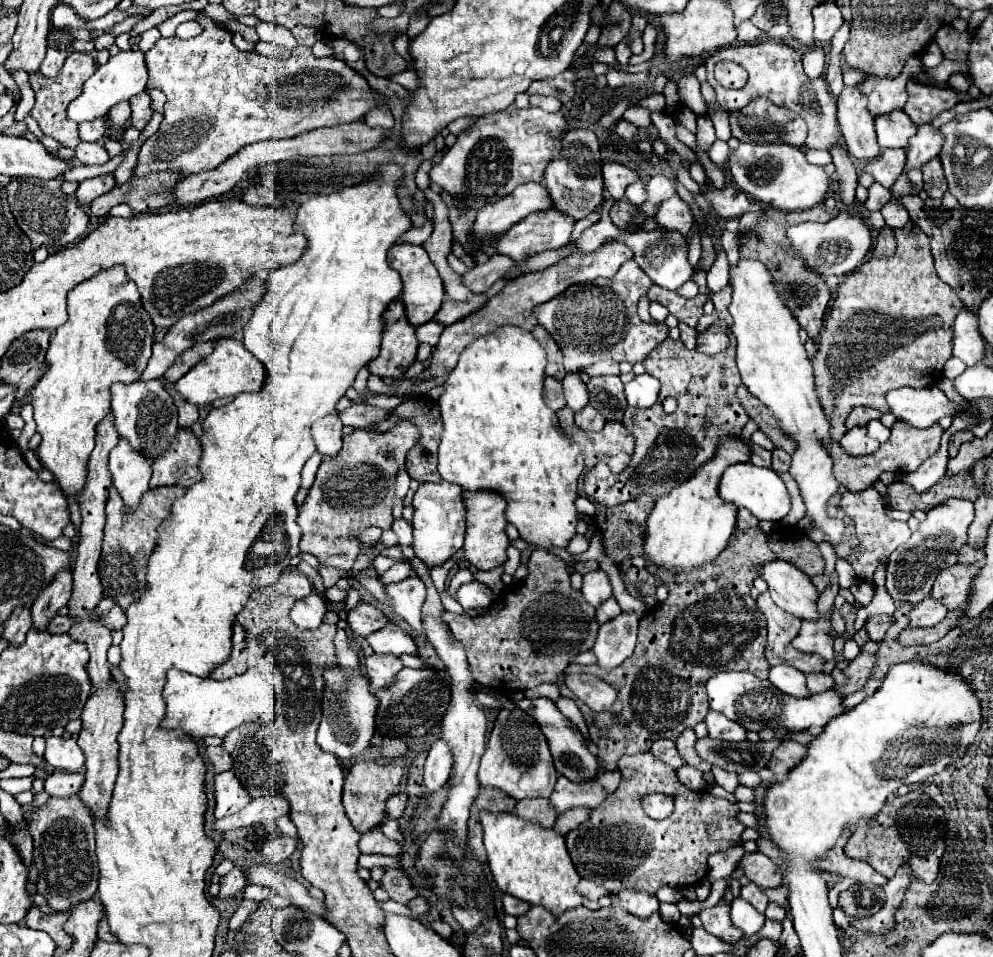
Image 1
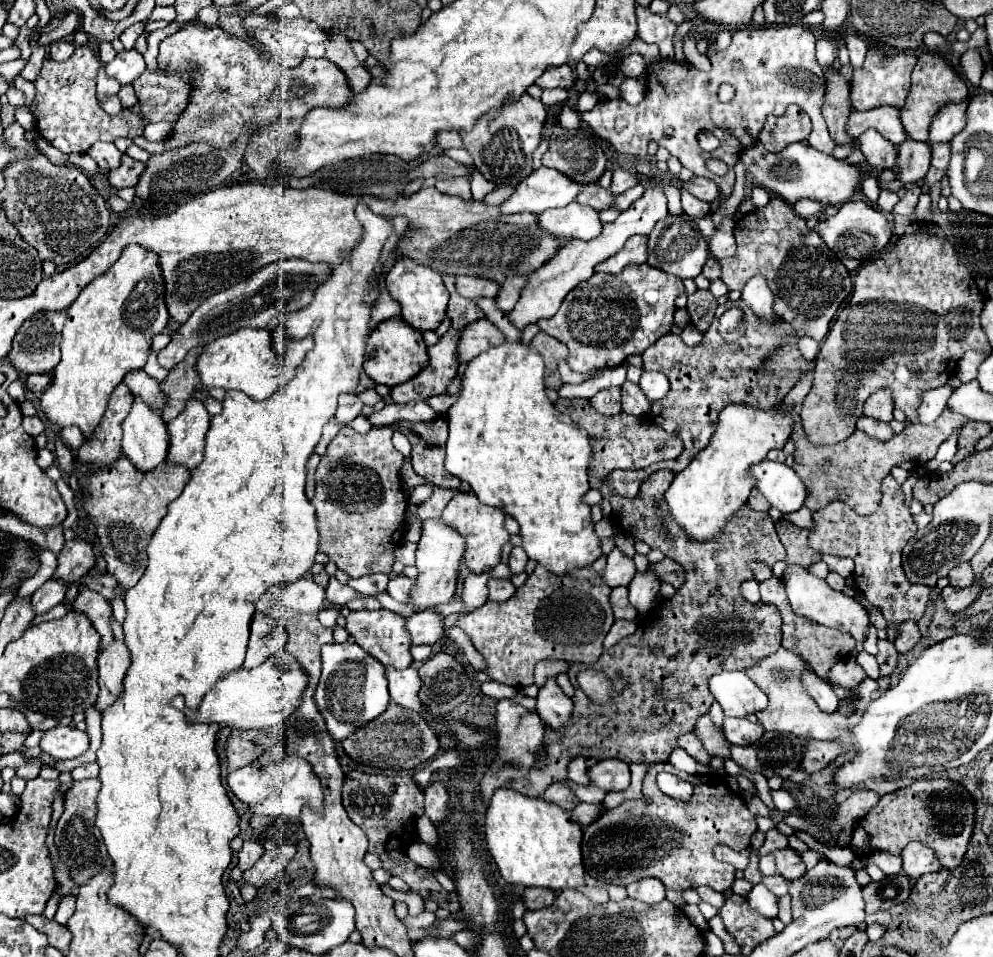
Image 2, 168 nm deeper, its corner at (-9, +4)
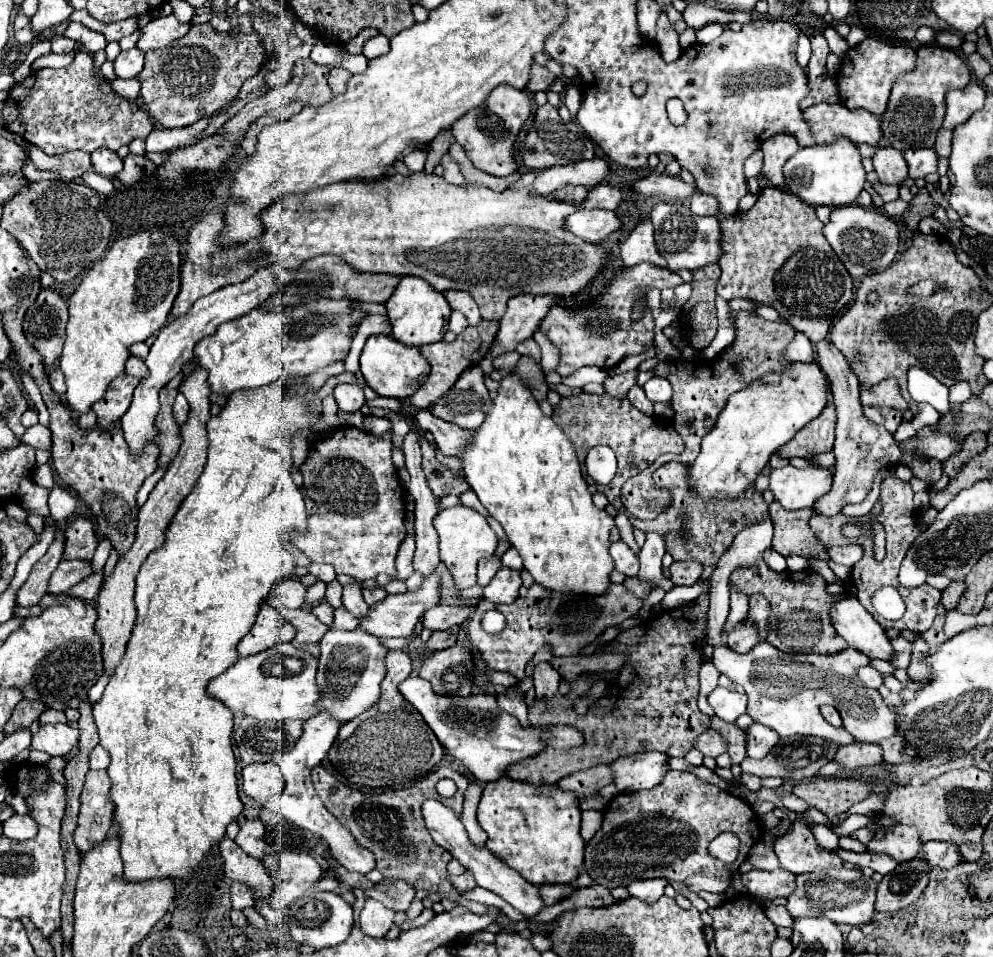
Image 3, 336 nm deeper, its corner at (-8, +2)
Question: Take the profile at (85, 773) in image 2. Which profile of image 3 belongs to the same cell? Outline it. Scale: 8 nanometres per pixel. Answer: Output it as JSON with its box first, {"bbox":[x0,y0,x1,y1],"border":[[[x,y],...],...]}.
{"bbox":[89,746,111,770],"border":[[[95,746],[95,750],[91,752],[91,760],[89,760],[89,768],[95,768],[95,770],[101,770],[101,768],[107,768],[107,764],[111,762],[111,758],[107,756],[107,750],[99,746]]]}

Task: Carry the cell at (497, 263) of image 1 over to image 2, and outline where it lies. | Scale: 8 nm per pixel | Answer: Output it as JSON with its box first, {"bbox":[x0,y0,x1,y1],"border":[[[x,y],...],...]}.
{"bbox":[456,276,498,298],"border":[[[456,276],[456,288],[466,298],[478,298],[478,296],[496,296],[498,282],[492,282],[488,278],[476,278],[476,276]]]}

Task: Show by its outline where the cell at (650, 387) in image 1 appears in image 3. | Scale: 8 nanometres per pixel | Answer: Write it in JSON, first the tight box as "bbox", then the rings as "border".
{"bbox":[643,376,671,402],"border":[[[659,376],[651,378],[643,388],[647,392],[647,398],[653,402],[669,402],[671,400],[671,384]]]}

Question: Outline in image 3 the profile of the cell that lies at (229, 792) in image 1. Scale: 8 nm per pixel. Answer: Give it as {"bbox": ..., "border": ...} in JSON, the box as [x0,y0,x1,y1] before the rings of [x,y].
{"bbox":[241,762,283,800],"border":[[[277,762],[249,764],[241,770],[243,792],[255,800],[265,800],[283,790],[283,776]]]}

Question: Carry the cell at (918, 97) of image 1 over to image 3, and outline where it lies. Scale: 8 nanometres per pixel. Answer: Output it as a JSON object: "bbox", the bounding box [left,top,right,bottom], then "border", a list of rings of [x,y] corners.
{"bbox":[881,44,971,152],"border":[[[937,44],[919,46],[915,68],[903,76],[897,76],[887,110],[881,116],[881,132],[887,142],[901,152],[907,148],[933,148],[935,136],[943,126],[945,94],[953,88],[965,88],[969,80],[971,70],[955,52]]]}

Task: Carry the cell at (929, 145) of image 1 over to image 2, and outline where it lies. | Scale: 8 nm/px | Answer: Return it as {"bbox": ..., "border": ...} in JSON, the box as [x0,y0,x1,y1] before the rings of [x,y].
{"bbox":[928,102,966,144],"border":[[[966,102],[964,104],[946,104],[942,110],[936,114],[930,126],[928,134],[928,144],[942,144],[950,142],[954,134],[958,134],[966,126]]]}

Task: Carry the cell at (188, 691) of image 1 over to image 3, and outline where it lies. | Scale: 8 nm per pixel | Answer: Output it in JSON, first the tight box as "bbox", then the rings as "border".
{"bbox":[209,642,321,720],"border":[[[281,642],[275,648],[255,656],[239,658],[221,676],[209,682],[209,694],[229,706],[233,712],[243,712],[257,720],[309,720],[317,714],[317,700],[321,696],[315,682],[317,658],[309,652],[297,650],[291,642]]]}

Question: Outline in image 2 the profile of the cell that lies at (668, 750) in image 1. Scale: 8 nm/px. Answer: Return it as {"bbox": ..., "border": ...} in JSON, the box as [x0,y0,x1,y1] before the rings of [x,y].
{"bbox":[678,732,710,764],"border":[[[688,732],[688,734],[682,734],[680,738],[678,738],[678,746],[682,748],[682,750],[686,750],[692,758],[696,758],[700,764],[708,764],[710,762],[710,754],[704,750],[704,746],[700,744],[700,740],[696,738],[696,734],[694,732]]]}

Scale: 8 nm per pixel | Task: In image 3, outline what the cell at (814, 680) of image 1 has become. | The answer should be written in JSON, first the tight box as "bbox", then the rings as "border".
{"bbox":[859,666,883,688],"border":[[[873,666],[859,668],[859,680],[869,688],[879,688],[883,684],[883,674],[877,672]]]}

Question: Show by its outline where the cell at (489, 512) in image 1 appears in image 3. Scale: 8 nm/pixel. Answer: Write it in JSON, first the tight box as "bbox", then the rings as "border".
{"bbox":[433,506,497,590],"border":[[[455,506],[455,508],[447,508],[441,510],[435,520],[433,526],[439,534],[439,554],[441,554],[441,562],[447,566],[447,570],[451,572],[453,580],[455,580],[455,588],[463,590],[463,588],[471,588],[477,584],[477,562],[483,556],[493,556],[495,548],[497,548],[497,536],[491,530],[491,526],[487,524],[487,520],[475,512],[473,508],[467,506]]]}

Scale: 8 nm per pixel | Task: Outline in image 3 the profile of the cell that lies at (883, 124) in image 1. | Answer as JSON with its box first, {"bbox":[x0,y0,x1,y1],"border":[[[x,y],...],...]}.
{"bbox":[803,104,881,146],"border":[[[815,104],[807,110],[803,110],[803,116],[809,122],[809,128],[815,136],[815,140],[819,140],[819,144],[831,142],[837,136],[845,136],[849,140],[853,140],[855,144],[871,144],[871,146],[879,146],[879,138],[881,134],[881,120],[879,116],[873,116],[867,110],[847,110],[843,104]]]}

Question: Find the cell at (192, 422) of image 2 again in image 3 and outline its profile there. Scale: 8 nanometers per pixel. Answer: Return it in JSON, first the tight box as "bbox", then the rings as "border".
{"bbox":[173,392,189,426],"border":[[[179,392],[177,398],[175,398],[175,404],[173,404],[173,418],[175,418],[175,422],[181,426],[181,424],[187,420],[187,414],[189,414],[187,398]]]}

